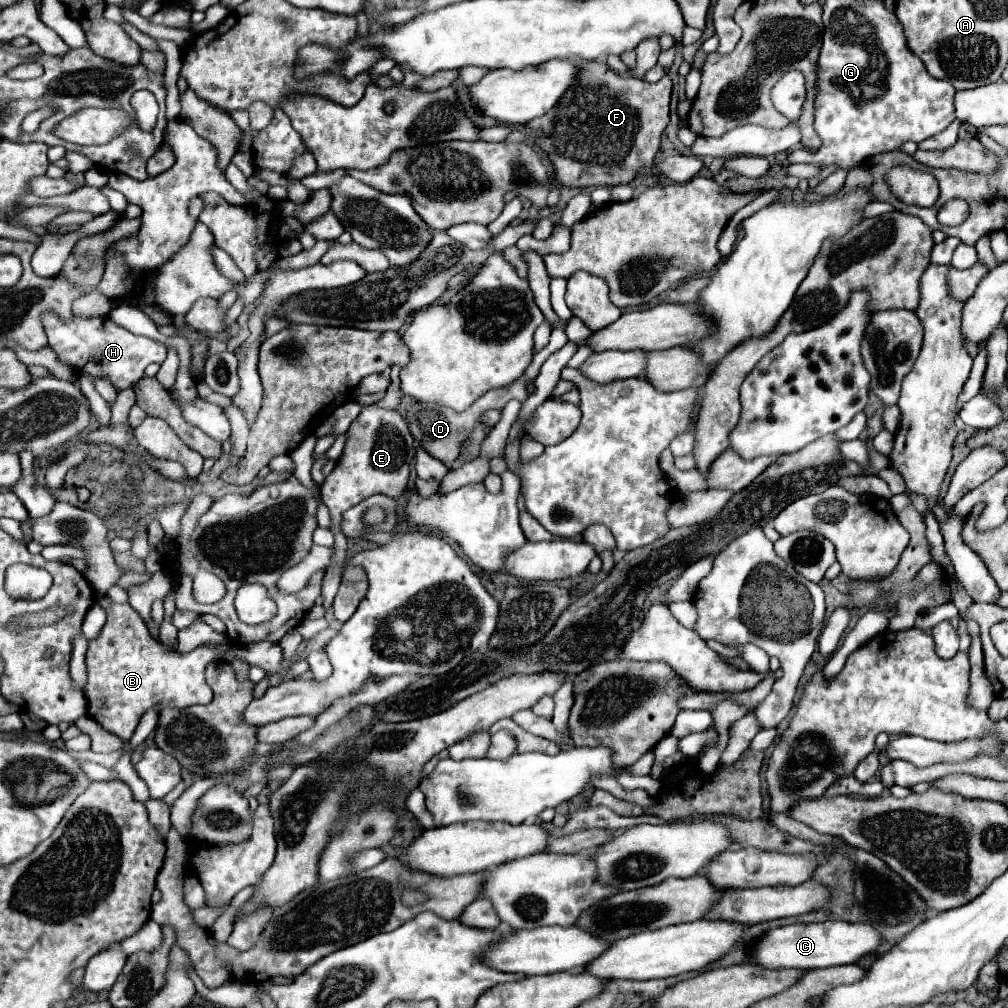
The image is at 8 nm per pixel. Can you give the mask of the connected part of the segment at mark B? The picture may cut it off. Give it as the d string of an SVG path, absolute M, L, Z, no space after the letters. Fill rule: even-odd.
M111 602L107 608L107 622L99 636L89 640L85 656L87 664L87 714L107 732L119 736L123 742L135 732L139 718L151 706L177 706L187 708L193 704L209 704L211 688L205 682L205 666L213 660L221 660L229 644L201 644L193 652L179 654L177 650L165 650L163 644L151 638L143 618L129 606Z

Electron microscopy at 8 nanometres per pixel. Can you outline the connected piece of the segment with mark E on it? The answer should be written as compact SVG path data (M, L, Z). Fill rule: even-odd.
M365 406L361 414L351 422L347 430L347 440L341 458L337 460L333 472L325 478L321 486L321 498L331 514L331 530L335 534L335 570L327 572L323 578L323 608L331 608L333 598L339 590L341 574L339 564L347 558L347 538L341 534L341 516L351 506L363 502L365 498L373 494L385 494L385 496L399 496L407 488L409 472L411 472L411 460L415 456L413 436L409 434L407 422L397 410L379 408L379 406Z

